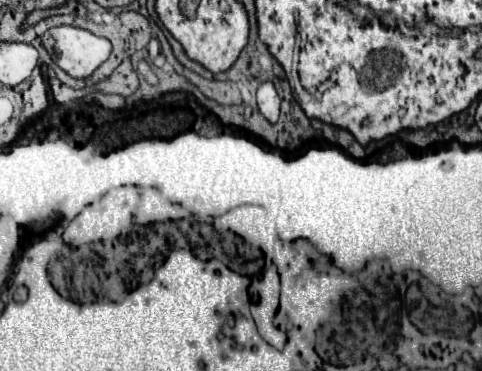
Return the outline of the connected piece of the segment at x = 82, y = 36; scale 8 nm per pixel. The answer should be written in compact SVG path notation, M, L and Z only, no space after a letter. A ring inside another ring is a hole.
M76 26L50 28L44 34L44 44L48 38L54 38L52 52L56 64L72 78L90 76L112 52L112 44L106 38Z

